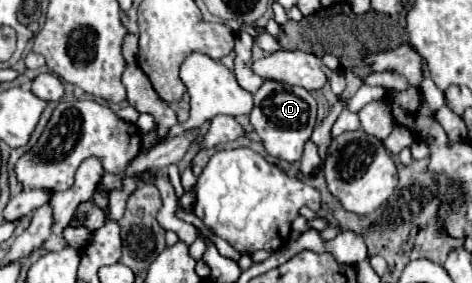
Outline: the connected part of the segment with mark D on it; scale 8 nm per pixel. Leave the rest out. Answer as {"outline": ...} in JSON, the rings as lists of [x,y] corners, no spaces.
{"outline":[[[265,79],[261,89],[253,93],[255,107],[251,111],[251,125],[259,133],[269,155],[281,161],[297,161],[303,155],[303,145],[309,141],[315,121],[317,121],[317,103],[309,91],[303,87],[291,87],[273,79]]]}

